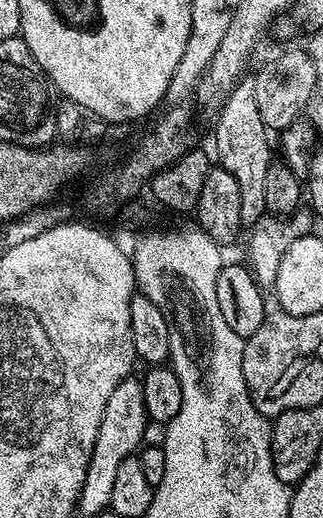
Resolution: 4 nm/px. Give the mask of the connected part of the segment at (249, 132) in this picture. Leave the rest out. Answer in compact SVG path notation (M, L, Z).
M244 76L235 83L225 104L217 111L215 122L215 154L218 165L225 168L237 180L241 188L241 220L243 226L254 227L268 213L265 204L265 172L269 172L273 161L267 125L257 112L255 79Z

